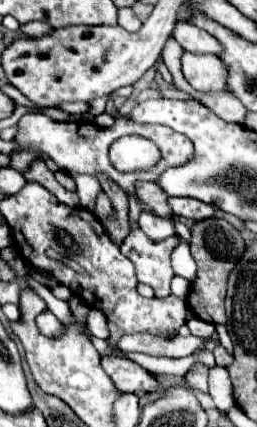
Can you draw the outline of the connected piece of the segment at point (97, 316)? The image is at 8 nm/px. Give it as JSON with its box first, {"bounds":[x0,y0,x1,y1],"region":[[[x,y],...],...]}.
{"bounds":[87,309,107,339],"region":[[[91,309],[87,315],[87,325],[95,337],[107,339],[107,321],[105,321],[105,315],[101,311]]]}

